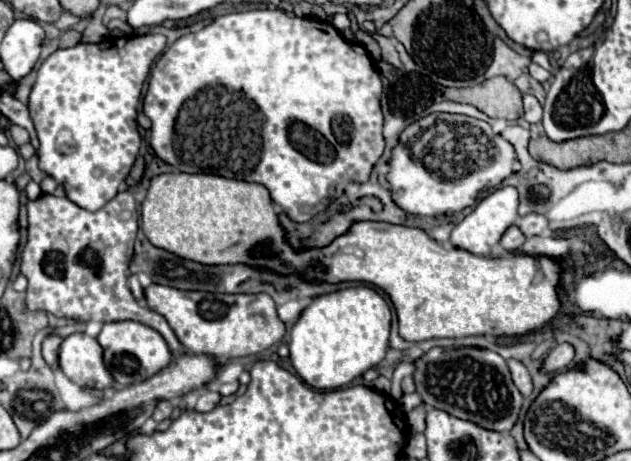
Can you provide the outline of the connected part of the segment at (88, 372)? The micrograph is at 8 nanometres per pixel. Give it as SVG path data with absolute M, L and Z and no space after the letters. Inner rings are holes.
M76 332L62 340L58 364L62 372L78 386L104 390L114 384L102 360L102 348L96 338Z

